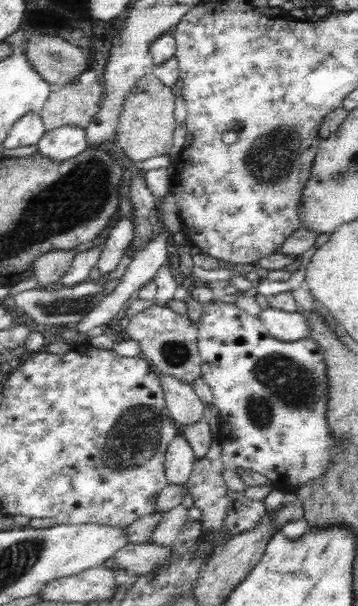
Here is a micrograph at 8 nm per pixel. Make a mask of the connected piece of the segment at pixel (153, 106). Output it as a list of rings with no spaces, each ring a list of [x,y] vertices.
[[[156,74],[144,76],[132,92],[124,98],[120,114],[118,114],[118,144],[124,150],[126,158],[130,160],[130,166],[142,164],[146,160],[158,158],[158,156],[168,156],[172,146],[174,146],[174,88],[164,86]]]

